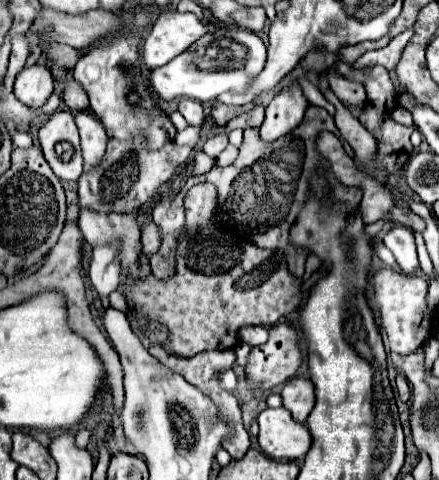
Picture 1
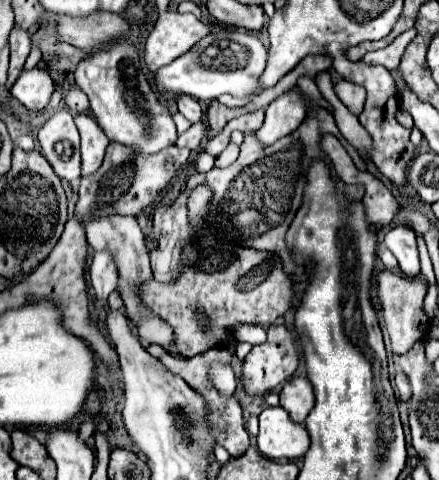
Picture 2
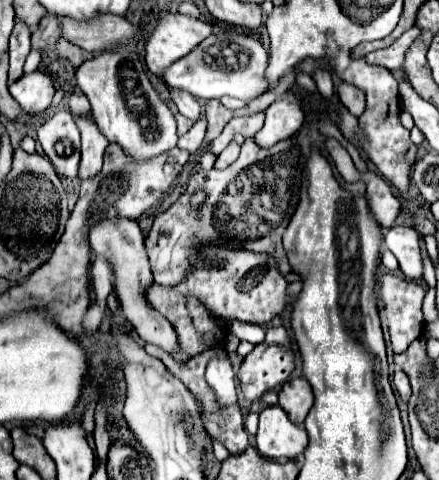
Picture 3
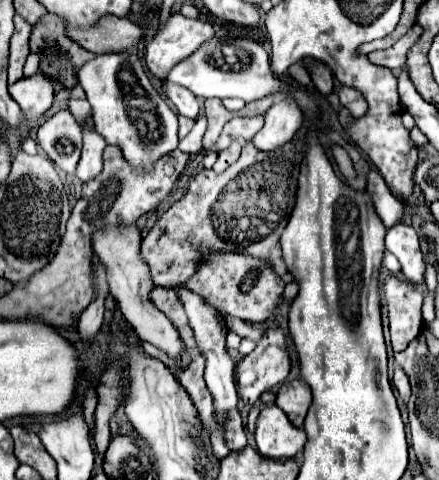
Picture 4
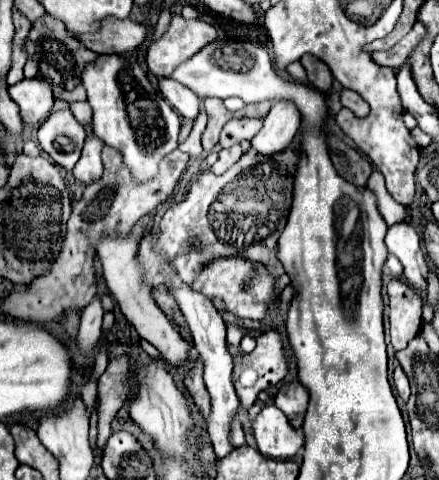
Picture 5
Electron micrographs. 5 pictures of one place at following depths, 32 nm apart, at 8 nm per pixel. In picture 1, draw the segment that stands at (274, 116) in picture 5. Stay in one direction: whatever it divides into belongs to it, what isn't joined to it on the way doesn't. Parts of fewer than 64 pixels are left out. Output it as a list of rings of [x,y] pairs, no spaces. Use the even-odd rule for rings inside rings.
[[[294,82],[286,86],[266,106],[266,118],[260,128],[260,138],[266,142],[274,142],[280,136],[292,132],[302,122],[306,108],[308,108],[308,100],[304,98],[300,84]]]

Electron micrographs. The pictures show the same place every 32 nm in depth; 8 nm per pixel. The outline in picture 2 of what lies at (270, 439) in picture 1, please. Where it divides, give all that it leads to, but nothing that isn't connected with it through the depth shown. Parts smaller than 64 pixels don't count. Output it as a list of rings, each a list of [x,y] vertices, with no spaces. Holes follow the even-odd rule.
[[[280,406],[266,408],[260,414],[258,450],[266,458],[298,460],[310,446],[310,436],[304,426],[290,420],[288,412]]]

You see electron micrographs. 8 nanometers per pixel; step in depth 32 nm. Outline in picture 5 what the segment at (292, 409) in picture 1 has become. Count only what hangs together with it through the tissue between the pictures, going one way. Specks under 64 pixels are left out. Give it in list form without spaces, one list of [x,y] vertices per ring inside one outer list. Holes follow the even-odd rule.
[[[298,380],[284,384],[276,394],[276,406],[286,414],[290,426],[296,428],[296,430],[302,428],[302,420],[304,420],[304,414],[306,414],[308,400],[310,400],[308,392]]]

